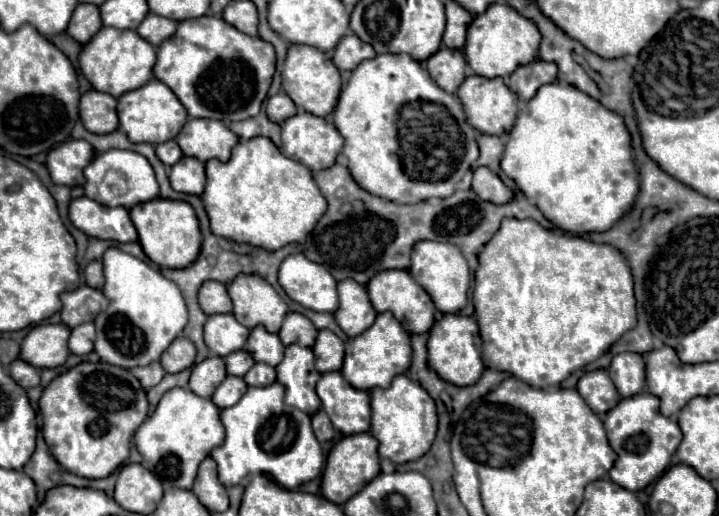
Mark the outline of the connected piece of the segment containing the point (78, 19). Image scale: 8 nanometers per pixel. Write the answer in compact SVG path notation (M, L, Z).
M78 4L78 8L72 14L70 26L68 26L68 34L80 42L86 44L88 40L92 40L92 36L102 28L102 20L100 20L100 8L94 4Z

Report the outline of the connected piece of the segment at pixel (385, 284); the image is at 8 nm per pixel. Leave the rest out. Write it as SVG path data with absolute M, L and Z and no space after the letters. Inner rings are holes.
M408 270L378 272L368 282L368 294L370 294L372 306L376 308L376 312L392 312L396 316L396 320L400 320L400 324L404 326L406 332L410 332L410 334L430 332L430 328L434 324L436 306L432 304L430 296L424 292L424 288L420 288L420 284L416 284L416 280L410 276Z

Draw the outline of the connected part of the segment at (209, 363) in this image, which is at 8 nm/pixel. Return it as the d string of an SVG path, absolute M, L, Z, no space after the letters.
M208 356L200 364L194 366L190 376L190 390L198 396L210 398L218 384L226 378L226 364L220 356Z

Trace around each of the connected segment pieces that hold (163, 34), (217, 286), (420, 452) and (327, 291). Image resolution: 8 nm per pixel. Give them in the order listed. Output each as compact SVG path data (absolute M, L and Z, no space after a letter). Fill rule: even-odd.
M150 12L138 26L138 34L152 46L160 46L168 36L172 36L172 32L176 32L176 26L176 20L168 20L164 16L156 16Z
M210 280L204 282L198 294L200 308L210 316L210 314L220 314L220 312L232 312L232 300L226 292L226 286L222 282Z
M396 376L388 388L370 390L372 404L372 436L380 442L380 458L390 458L396 464L418 460L424 456L436 436L438 416L430 394L406 376Z
M302 252L284 258L280 264L278 282L284 292L304 308L316 312L334 312L338 308L338 282L328 268L308 260Z

